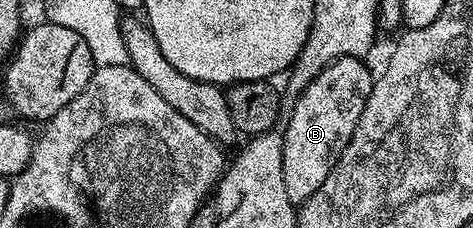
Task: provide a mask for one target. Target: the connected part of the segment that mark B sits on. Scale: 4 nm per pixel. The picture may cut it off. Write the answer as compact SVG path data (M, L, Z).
M341 57L336 59L304 87L299 97L293 98L290 118L286 121L286 129L282 135L282 170L284 171L284 188L288 190L288 199L301 203L311 197L328 179L332 167L340 159L344 147L352 139L352 131L356 131L356 123L360 123L360 111L364 111L364 103L374 86L375 74L370 73L367 62L360 57Z

